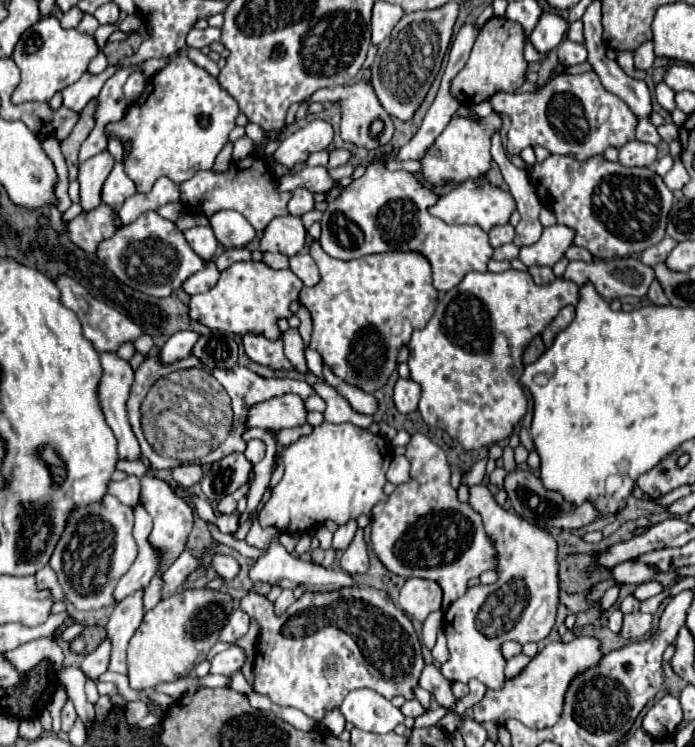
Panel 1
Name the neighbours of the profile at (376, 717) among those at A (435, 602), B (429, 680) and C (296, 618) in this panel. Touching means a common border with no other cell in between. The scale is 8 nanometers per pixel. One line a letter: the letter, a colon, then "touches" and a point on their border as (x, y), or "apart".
A: apart
B: apart
C: touches (361, 688)

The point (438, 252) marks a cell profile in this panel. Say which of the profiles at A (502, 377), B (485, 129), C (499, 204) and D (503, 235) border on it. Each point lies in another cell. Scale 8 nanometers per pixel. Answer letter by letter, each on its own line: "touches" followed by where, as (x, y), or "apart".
A: touches (461, 279)
B: touches (431, 186)
C: touches (450, 223)
D: touches (489, 240)

